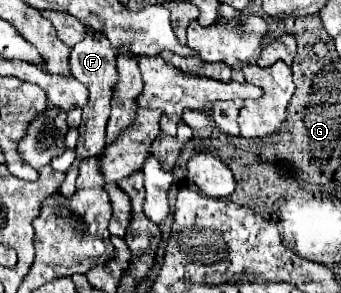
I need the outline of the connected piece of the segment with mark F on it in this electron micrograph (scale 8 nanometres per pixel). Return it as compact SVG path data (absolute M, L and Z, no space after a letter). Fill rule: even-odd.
M88 32L86 38L82 42L78 42L74 48L72 48L72 56L70 56L70 70L72 70L72 76L76 80L80 80L88 90L90 90L90 100L88 104L82 108L82 124L78 126L78 132L80 132L80 138L78 138L78 146L76 146L76 152L78 152L78 158L76 162L72 164L72 168L66 172L66 180L60 188L60 194L62 196L72 196L76 190L74 190L74 180L78 178L78 168L80 168L80 162L92 154L100 154L104 150L104 142L106 142L106 124L108 124L108 116L110 116L110 98L112 98L112 84L118 80L118 72L116 72L116 58L114 58L114 48L112 44L108 42L108 38L102 36L100 42L94 40L94 34Z

